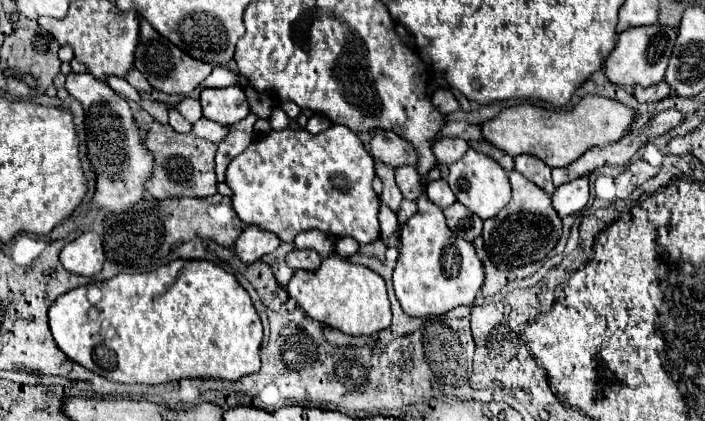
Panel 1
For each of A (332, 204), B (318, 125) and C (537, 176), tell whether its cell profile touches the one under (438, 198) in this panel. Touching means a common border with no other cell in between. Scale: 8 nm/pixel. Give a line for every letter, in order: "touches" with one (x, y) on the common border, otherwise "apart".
A: apart
B: apart
C: apart

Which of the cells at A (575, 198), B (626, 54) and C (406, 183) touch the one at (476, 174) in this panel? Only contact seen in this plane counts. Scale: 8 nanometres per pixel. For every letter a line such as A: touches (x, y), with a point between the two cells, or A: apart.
A: apart
B: apart
C: apart

